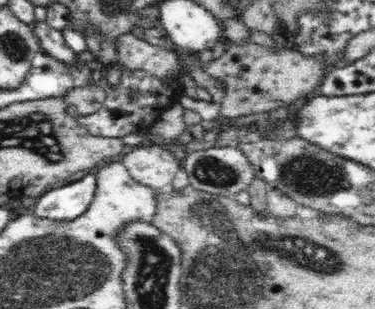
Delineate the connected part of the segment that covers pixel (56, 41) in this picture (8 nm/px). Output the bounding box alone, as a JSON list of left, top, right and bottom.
[33,21,79,67]

